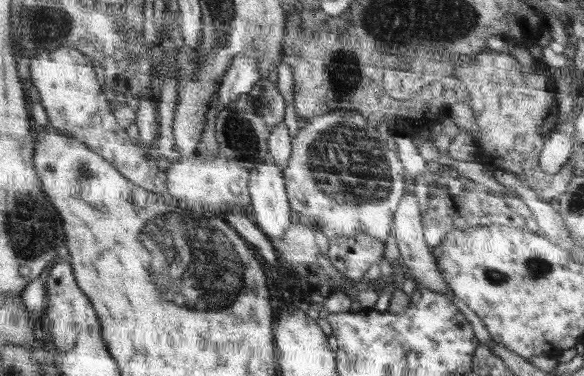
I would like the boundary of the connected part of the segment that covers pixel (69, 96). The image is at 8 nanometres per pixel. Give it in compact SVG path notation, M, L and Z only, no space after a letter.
M71 47L41 50L31 58L31 85L39 91L41 105L47 112L50 126L57 128L63 136L67 135L87 144L87 147L126 175L129 182L149 192L165 193L168 176L166 171L159 172L155 160L149 155L145 160L145 152L139 148L139 140L133 142L125 134L125 129L115 122L115 116L109 110L105 94L101 92L91 61L87 55Z

